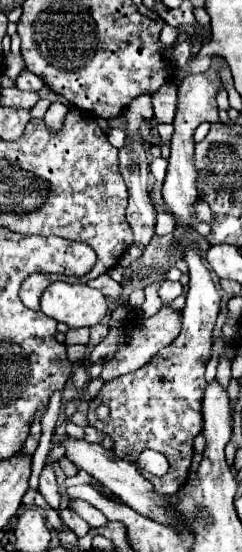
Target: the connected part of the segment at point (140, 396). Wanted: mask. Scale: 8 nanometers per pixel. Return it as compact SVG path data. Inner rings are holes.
M196 241L184 247L184 261L188 263L190 289L186 295L186 305L182 309L182 331L180 335L160 349L148 365L138 369L136 373L128 373L108 381L100 393L90 401L88 423L106 435L112 437L112 451L116 457L134 459L142 449L154 449L166 455L170 469L164 477L154 477L152 473L140 469L156 493L168 495L176 493L184 487L192 455L194 455L194 437L202 431L200 417L200 401L204 397L204 369L212 355L212 329L220 311L220 293L212 281L210 271L204 265L202 251ZM106 403L110 407L110 417L106 421L98 421L94 415L96 405Z

